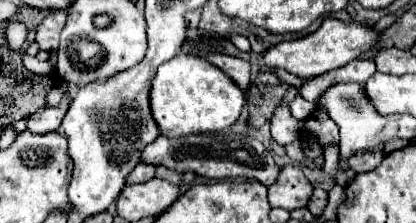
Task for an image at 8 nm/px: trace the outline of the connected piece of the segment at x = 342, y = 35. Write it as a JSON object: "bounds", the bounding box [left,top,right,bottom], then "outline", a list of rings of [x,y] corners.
{"bounds":[264,18,380,80],"outline":[[[326,18],[316,32],[312,32],[304,38],[292,40],[292,42],[280,42],[280,44],[272,46],[266,52],[264,60],[272,68],[284,68],[304,80],[310,80],[310,78],[316,78],[330,70],[342,68],[348,62],[356,60],[358,56],[368,52],[368,48],[372,48],[372,44],[376,44],[376,40],[380,40],[380,32],[374,30],[374,26],[370,26],[370,24],[340,22],[336,18]]]}

